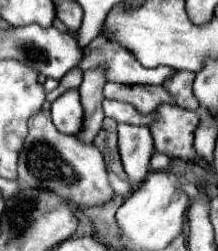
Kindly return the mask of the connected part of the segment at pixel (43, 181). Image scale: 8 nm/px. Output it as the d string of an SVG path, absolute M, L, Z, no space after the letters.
M42 110L30 118L30 134L20 150L18 180L28 188L46 188L62 194L62 198L78 204L80 208L104 204L114 198L110 188L106 164L100 150L92 142L82 142L76 136L66 136L52 124L50 112Z

